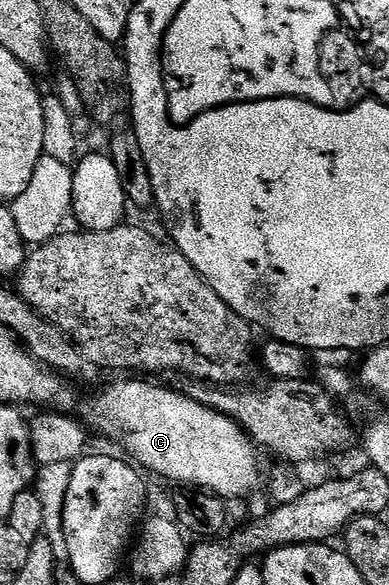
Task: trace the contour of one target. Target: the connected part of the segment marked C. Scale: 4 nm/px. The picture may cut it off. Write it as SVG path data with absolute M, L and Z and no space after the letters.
M139 379L143 381L119 381L116 385L111 385L108 389L103 390L99 398L91 397L83 405L83 414L81 414L82 420L85 422L88 430L94 431L95 428L99 428L101 432L107 437L112 437L125 452L126 456L130 458L132 462L140 470L146 471L148 474L157 473L159 476L164 477L167 481L176 481L179 487L190 487L195 491L202 491L204 493L210 493L216 497L222 497L224 499L232 499L231 497L247 497L255 488L259 485L259 457L257 452L257 446L254 441L251 440L249 434L232 417L227 417L223 413L217 412L215 409L210 409L207 405L197 403L193 398L187 396L186 392L179 391L174 393L171 389L166 389L163 385L154 385L154 380L151 379Z

